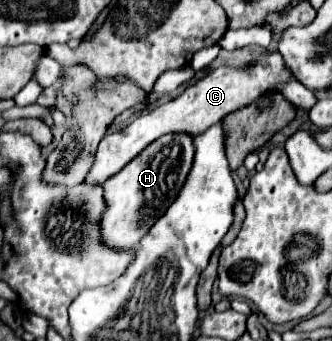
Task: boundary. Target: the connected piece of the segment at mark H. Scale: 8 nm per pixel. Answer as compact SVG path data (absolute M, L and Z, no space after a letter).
M167 133L143 149L117 175L103 183L107 211L101 219L103 241L117 249L133 249L151 225L175 201L193 163L193 137L189 133Z

